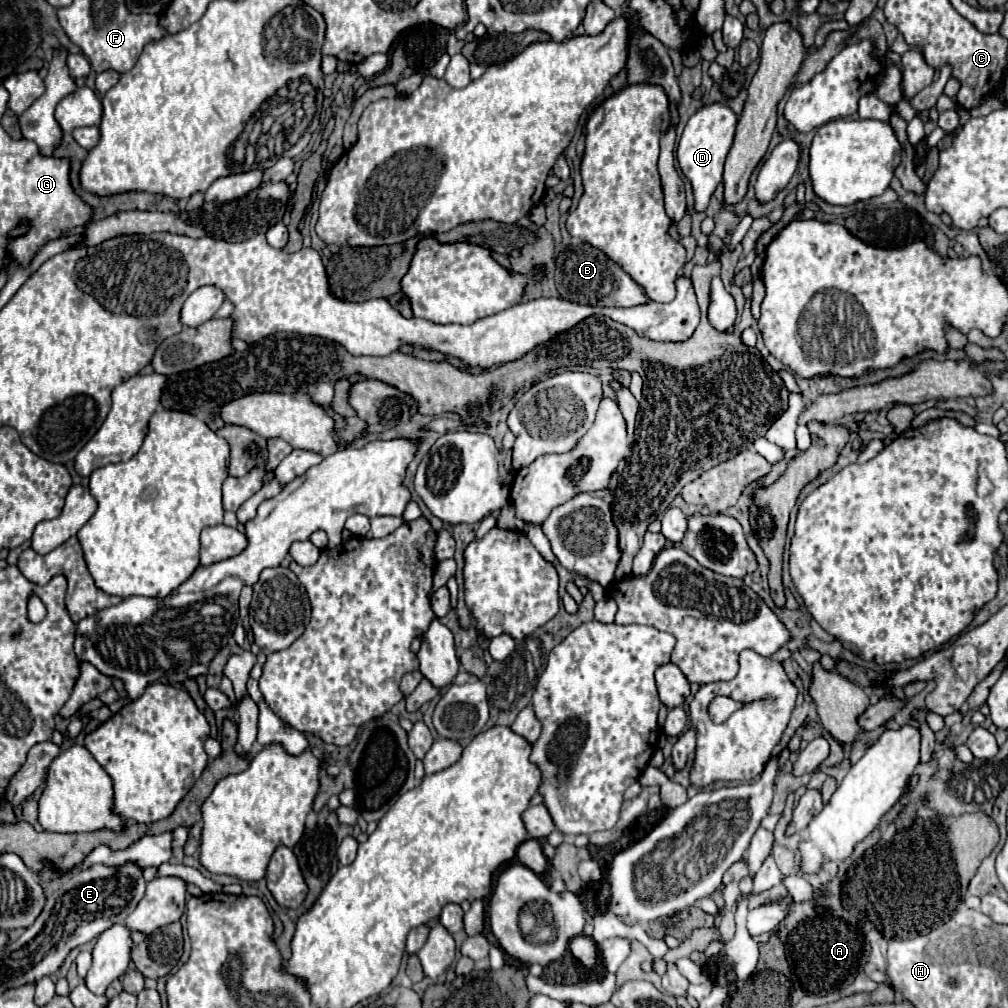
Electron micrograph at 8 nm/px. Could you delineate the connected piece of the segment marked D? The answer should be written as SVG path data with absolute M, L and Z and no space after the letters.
M714 102L714 104L702 106L700 110L696 110L690 116L690 120L682 132L682 140L678 144L678 162L680 162L684 176L692 182L694 208L698 212L706 210L710 196L714 194L716 186L722 182L724 160L726 160L726 156L732 148L732 142L734 142L736 122L738 122L738 116L734 114L734 110L728 104Z

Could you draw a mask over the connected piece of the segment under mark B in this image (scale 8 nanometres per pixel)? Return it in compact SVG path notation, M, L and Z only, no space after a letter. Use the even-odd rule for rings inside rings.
M570 244L558 252L556 258L556 288L562 298L576 304L606 306L606 308L628 308L636 304L648 304L644 288L636 284L614 260L610 260L602 250L590 244Z

